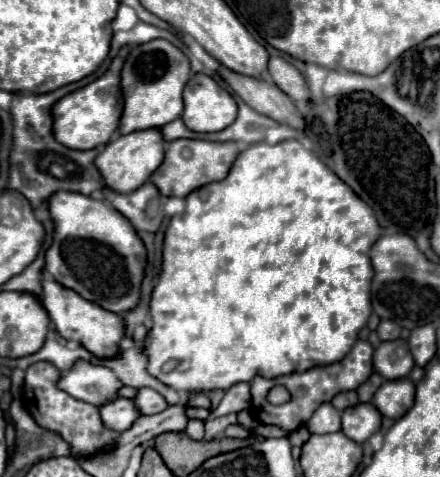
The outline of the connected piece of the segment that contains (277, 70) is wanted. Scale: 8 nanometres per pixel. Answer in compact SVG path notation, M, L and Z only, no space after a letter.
M270 57L268 59L268 73L272 77L272 81L284 91L288 93L292 99L298 101L310 101L310 89L302 77L302 73L290 65L288 61L284 61L282 57Z

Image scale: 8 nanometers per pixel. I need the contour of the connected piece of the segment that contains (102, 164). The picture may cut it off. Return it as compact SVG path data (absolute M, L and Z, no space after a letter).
M148 129L148 133L128 133L128 137L118 135L116 139L112 139L104 147L104 151L96 157L96 167L100 169L110 189L120 193L130 193L148 181L148 177L156 171L162 159L164 159L162 129Z

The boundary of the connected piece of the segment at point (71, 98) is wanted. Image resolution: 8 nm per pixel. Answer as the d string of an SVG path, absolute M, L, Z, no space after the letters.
M130 47L120 49L110 69L102 77L68 93L54 105L54 135L62 145L70 149L94 149L96 145L108 143L116 135L116 129L120 127L120 109L124 109L124 99L120 93L120 65L124 65L128 49Z

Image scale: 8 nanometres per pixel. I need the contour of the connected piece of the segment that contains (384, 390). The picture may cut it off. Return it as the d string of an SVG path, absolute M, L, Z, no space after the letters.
M408 379L386 381L376 391L372 403L384 417L400 419L414 405L414 383Z

